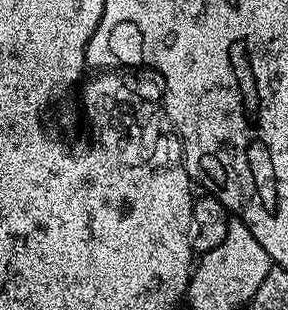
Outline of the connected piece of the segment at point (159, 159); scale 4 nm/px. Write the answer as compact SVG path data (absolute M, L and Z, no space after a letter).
M93 23L93 24L92 24L92 29L91 29L91 30L90 30L90 31L86 31L86 40L84 40L84 49L83 49L83 51L82 51L82 60L80 60L80 73L76 73L76 77L72 77L72 81L71 81L71 83L69 83L69 84L68 84L68 85L66 85L66 86L63 86L63 89L62 89L62 92L61 92L61 93L60 93L60 94L59 94L59 96L60 96L60 95L61 95L61 97L60 97L60 101L61 101L61 103L62 103L62 104L64 104L64 105L65 105L65 107L66 107L66 108L68 108L68 109L69 109L69 113L64 113L64 114L60 114L60 113L59 113L59 111L58 111L58 110L56 110L56 108L58 108L58 107L59 107L59 105L60 105L60 101L59 101L59 99L58 99L58 97L59 97L59 96L56 96L56 95L53 95L53 96L51 96L51 97L49 97L49 98L48 98L48 104L47 104L47 105L45 105L45 106L44 106L44 109L40 109L40 125L49 125L49 126L52 126L52 127L49 127L49 128L48 128L48 137L52 137L52 141L56 141L56 145L64 145L64 149L68 149L68 153L85 153L85 151L91 151L91 153L104 153L104 157L108 157L108 161L116 161L116 165L128 165L128 169L140 169L140 173L152 173L152 169L180 169L180 173L184 173L184 170L183 170L183 168L184 168L184 166L185 166L185 163L184 163L184 148L183 148L183 147L181 147L181 145L180 145L180 143L179 143L179 138L180 138L180 125L176 125L176 124L174 124L174 122L172 122L172 113L168 113L168 101L167 101L167 100L166 100L166 94L168 94L168 85L167 85L167 83L166 83L166 79L165 79L165 78L164 78L164 69L156 69L156 65L148 65L148 61L116 61L116 65L92 65L92 57L88 57L88 49L92 49L92 41L93 41L93 40L94 40L94 38L95 38L95 37L96 37L96 24L94 24L94 23Z

